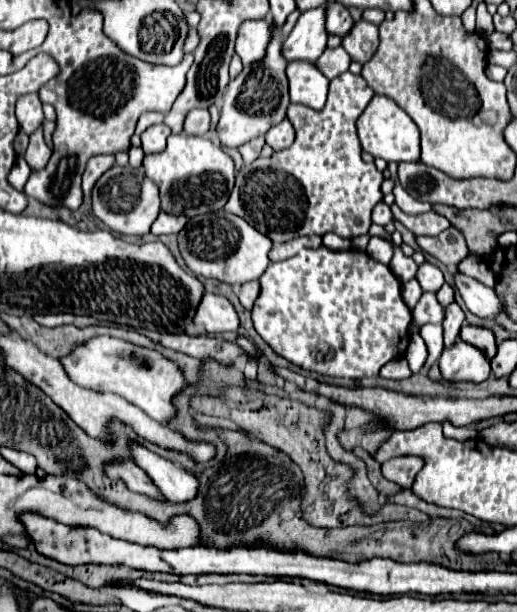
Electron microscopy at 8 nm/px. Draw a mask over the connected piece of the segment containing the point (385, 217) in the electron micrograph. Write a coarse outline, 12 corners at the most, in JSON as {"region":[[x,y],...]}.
{"region":[[385,202],[373,208],[373,222],[381,226],[393,222]]}

